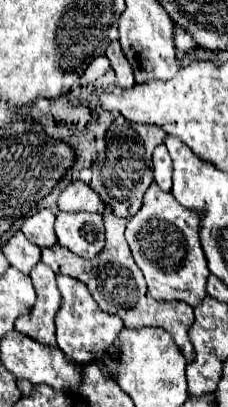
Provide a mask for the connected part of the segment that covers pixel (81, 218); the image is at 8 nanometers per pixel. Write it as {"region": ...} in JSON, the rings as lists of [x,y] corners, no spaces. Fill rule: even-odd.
{"region":[[[58,213],[56,235],[62,247],[84,259],[96,257],[106,245],[104,221],[98,213]]]}

